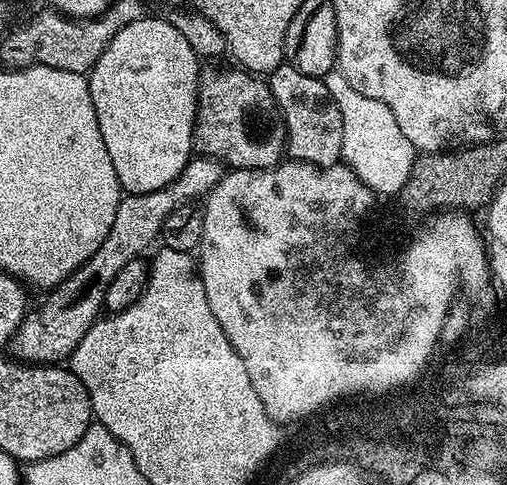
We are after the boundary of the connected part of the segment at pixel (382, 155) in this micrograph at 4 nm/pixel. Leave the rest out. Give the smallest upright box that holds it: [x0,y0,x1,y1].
[323,71,415,196]

